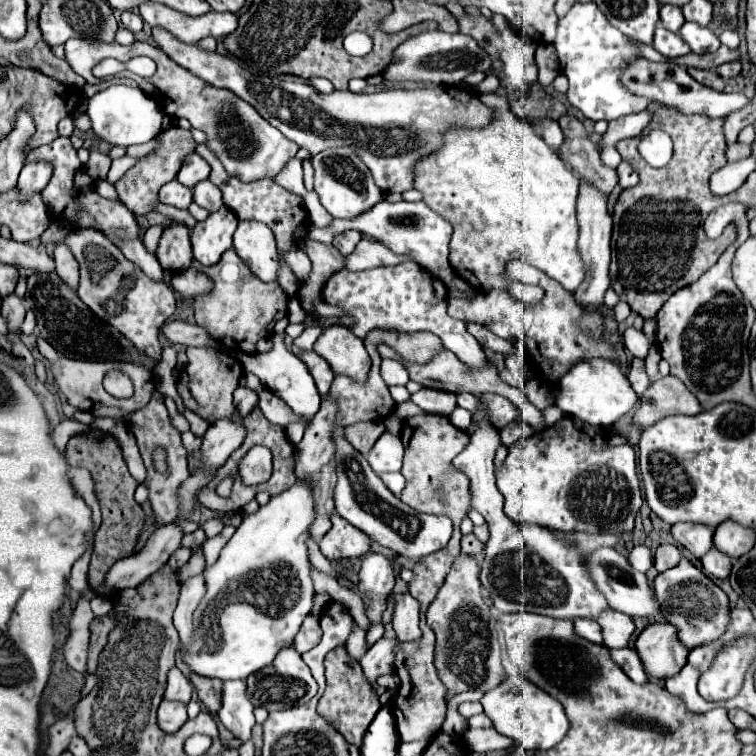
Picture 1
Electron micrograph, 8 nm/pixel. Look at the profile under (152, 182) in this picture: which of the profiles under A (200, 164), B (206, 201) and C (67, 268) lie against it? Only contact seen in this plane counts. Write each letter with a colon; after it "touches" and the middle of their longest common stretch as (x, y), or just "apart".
A: touches (182, 163)
B: apart
C: apart

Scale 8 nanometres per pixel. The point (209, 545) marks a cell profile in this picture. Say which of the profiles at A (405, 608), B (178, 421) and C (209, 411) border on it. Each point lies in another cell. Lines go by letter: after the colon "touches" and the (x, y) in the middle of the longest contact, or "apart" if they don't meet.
A: apart
B: apart
C: apart

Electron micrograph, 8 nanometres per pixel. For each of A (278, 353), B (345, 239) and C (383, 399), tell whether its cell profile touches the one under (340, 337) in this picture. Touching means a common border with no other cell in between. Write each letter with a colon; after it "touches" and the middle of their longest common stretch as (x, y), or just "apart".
A: apart
B: apart
C: touches (367, 373)

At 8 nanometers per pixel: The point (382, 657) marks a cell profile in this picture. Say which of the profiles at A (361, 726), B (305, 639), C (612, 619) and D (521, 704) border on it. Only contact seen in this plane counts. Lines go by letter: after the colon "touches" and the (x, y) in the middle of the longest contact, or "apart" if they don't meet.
A: touches (363, 673)
B: apart
C: apart
D: apart

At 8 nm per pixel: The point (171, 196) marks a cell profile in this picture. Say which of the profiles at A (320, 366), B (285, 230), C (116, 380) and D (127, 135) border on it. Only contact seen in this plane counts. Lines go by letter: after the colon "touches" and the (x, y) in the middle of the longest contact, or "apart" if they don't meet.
A: apart
B: apart
C: apart
D: apart

